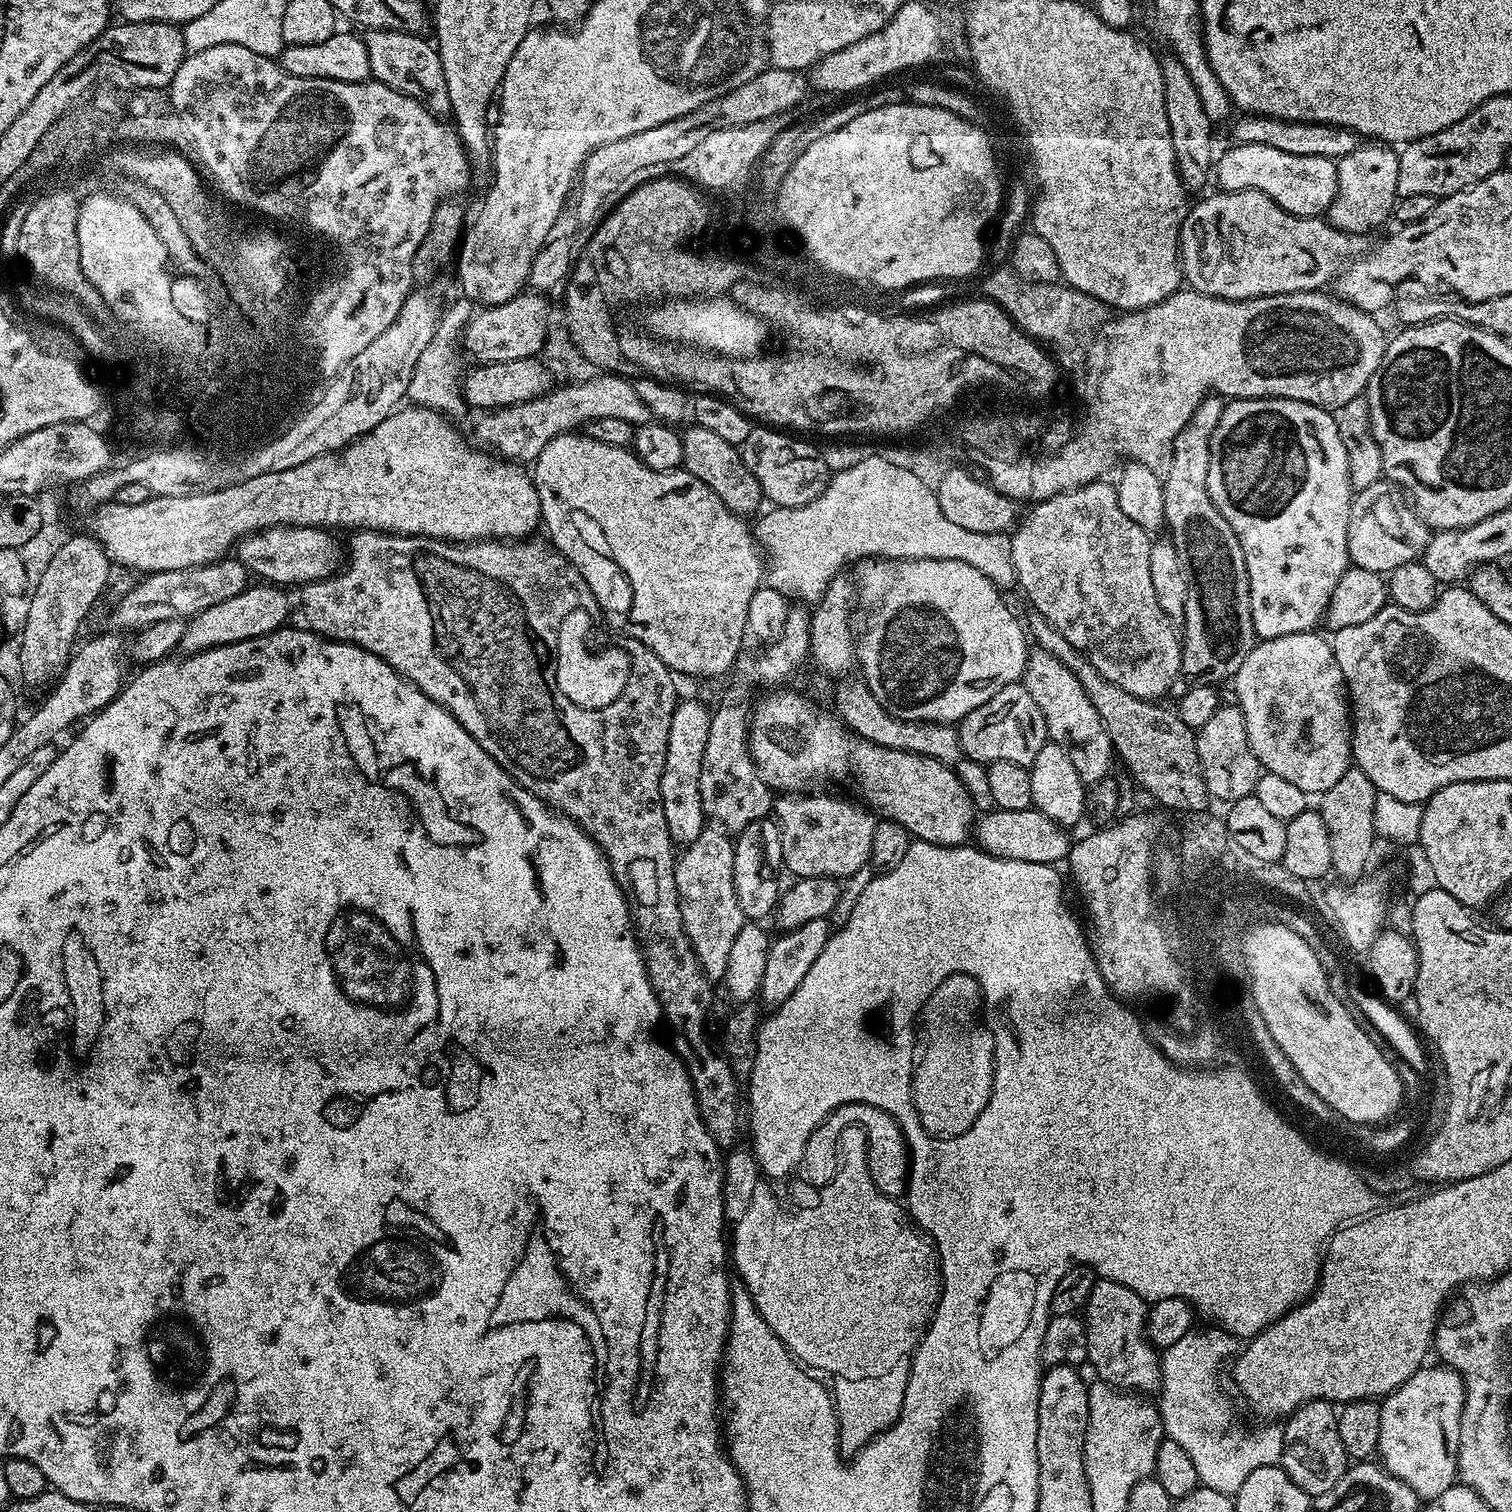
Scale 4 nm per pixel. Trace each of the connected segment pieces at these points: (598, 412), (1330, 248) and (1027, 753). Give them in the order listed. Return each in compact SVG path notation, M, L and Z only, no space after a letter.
M598 374L589 380L564 382L561 388L553 387L528 401L506 405L481 416L484 417L476 424L475 439L485 449L513 462L535 461L551 440L564 432L583 429L591 420L622 418L622 422L639 426L653 419L650 406L638 398L635 383L629 377L619 374Z
M1216 190L1213 196L1197 204L1195 201L1184 216L1180 227L1180 270L1191 291L1223 300L1315 292L1331 285L1342 269L1365 251L1364 240L1363 235L1338 230L1320 216L1290 214L1258 190Z
M1023 682L1002 686L990 702L982 702L978 710L970 710L958 721L960 733L960 751L965 757L977 760L981 766L994 762L1014 762L1021 766L1030 766L1038 758L1038 750L1049 743L1046 719L1038 710L1038 702L1030 698Z

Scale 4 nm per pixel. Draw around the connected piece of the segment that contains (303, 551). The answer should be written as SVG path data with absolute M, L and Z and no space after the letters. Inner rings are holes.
M270 524L258 532L249 532L234 548L235 559L241 560L261 581L281 586L303 586L310 580L322 580L342 568L342 540L327 528L297 524Z

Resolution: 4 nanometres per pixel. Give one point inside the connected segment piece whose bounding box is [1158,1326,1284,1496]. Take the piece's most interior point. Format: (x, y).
(1195, 1413)

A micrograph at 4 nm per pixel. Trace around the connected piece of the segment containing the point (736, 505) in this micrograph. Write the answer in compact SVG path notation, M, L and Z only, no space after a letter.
M688 426L682 432L682 450L684 451L685 472L694 474L702 482L706 482L722 498L722 502L733 512L749 514L759 506L760 500L765 499L765 494L760 489L758 478L750 474L750 466L742 462L740 449L735 444L726 442L726 438L720 438L714 434L714 430L708 430L699 426Z

